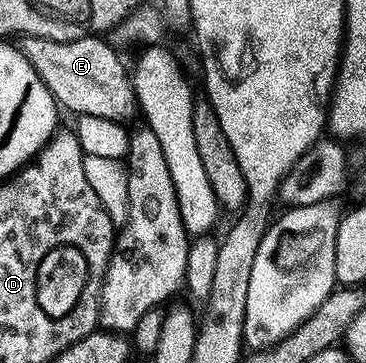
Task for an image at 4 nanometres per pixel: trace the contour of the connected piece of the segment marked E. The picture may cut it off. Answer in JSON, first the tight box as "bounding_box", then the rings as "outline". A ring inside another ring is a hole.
{"bounding_box":[16,34,138,124],"outline":[[[87,34],[80,39],[64,43],[42,37],[22,37],[16,45],[21,54],[32,64],[34,71],[44,80],[45,86],[52,92],[55,101],[65,111],[68,109],[76,116],[90,115],[124,124],[138,112],[133,79],[117,52],[103,40],[105,40],[103,37],[96,34]]]}

